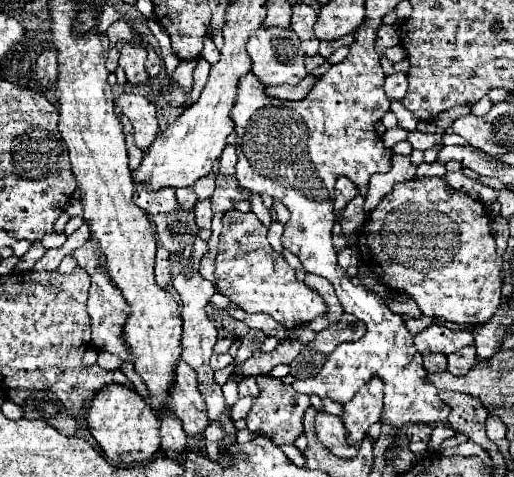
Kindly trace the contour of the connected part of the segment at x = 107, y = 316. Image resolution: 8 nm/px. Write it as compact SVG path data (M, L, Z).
M100 269L92 275L90 295L88 295L88 315L92 319L92 343L108 353L118 355L122 361L134 363L126 343L122 343L122 323L130 307L122 299L122 293L110 283L110 277Z

